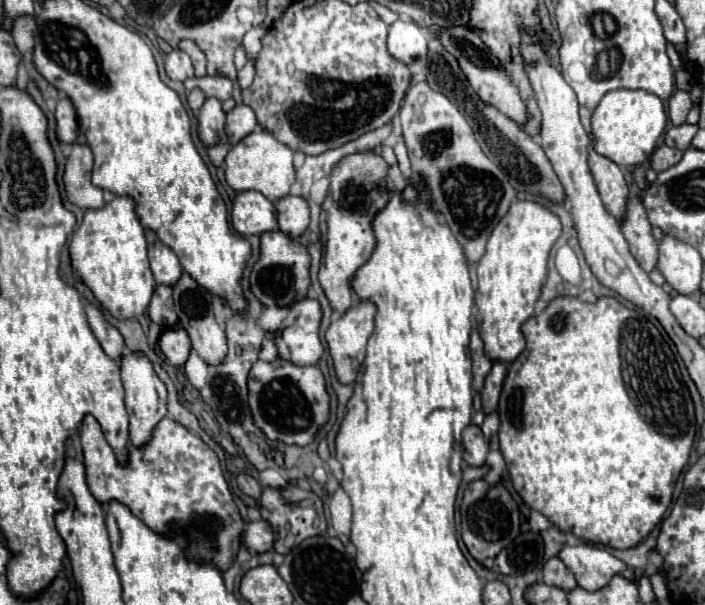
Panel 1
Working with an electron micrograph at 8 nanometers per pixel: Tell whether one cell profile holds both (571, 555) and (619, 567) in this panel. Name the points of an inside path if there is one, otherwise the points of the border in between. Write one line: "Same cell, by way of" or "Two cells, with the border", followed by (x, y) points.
Same cell, by way of (574, 550)

